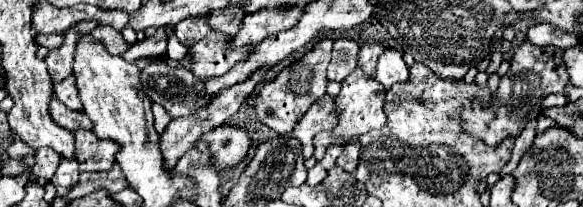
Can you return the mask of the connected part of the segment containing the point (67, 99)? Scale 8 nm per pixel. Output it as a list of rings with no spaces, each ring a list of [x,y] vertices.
[[[69,75],[67,79],[55,83],[53,91],[55,91],[55,97],[61,99],[61,103],[65,103],[69,109],[81,111],[81,101],[77,97],[77,87],[75,87],[75,77],[73,75]]]

